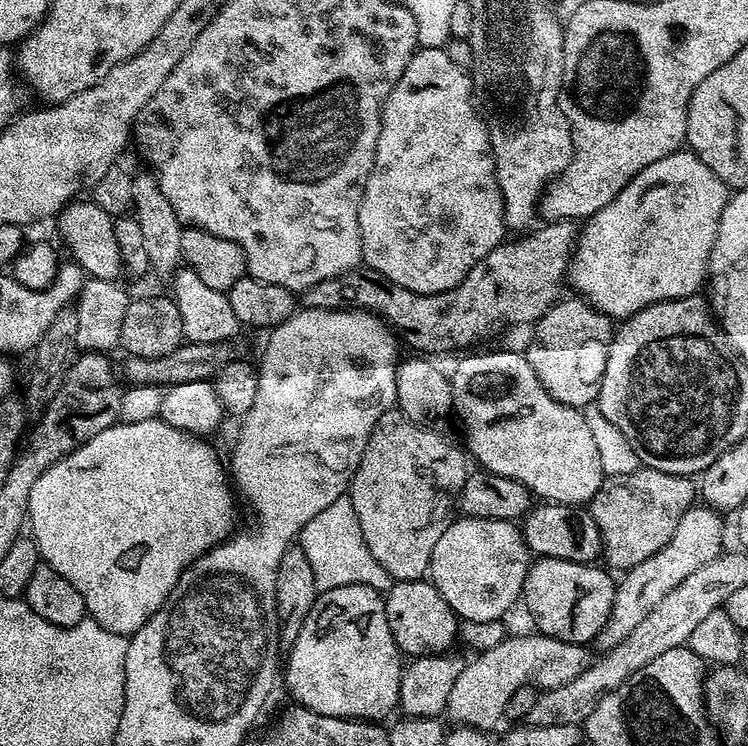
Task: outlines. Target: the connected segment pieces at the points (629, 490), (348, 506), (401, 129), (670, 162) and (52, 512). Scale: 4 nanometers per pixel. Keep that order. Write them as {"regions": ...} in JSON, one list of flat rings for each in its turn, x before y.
{"regions":[[[643,466,634,474,605,476,602,486,592,495,590,501,590,511,600,531,602,560,605,560,603,563,609,569,623,574,629,572,634,566,646,562,646,558,658,554,662,550,662,546,666,546,666,542,670,542,682,514,686,514,689,508,697,503,697,500,697,485,687,476,666,474,662,470]],[[351,495,339,496,326,510,314,514,301,530,298,545,305,551,307,561,314,572,317,593,334,590,338,586,370,586,381,594,387,593,394,581,382,570,378,558,370,554,366,538,362,538,362,526,358,526,358,514,354,514]],[[421,47,417,50,410,58,410,62,406,62,406,70,402,70,402,78,398,78,394,90,390,90,386,98,380,115,378,146,374,150,374,166,370,170,370,178,366,178,362,202,358,206,358,226,360,227,363,263,373,268,378,274,390,278,390,282,411,292,422,294,445,292,458,286,458,282,462,282,462,278,466,278,466,274,470,274,470,270,474,270,476,264,484,261,486,254,490,254,490,250,505,243,504,203,502,202,502,190,498,186,496,177,492,143,488,137,488,125,474,103,471,75,462,66,454,66,454,62,450,62,448,52,443,47]],[[681,150,671,152,666,158,658,158,658,162,650,162,646,170,642,170,623,188,618,195,602,210,598,210,594,215,583,221,578,232,578,239,574,245,574,251,570,257,570,263,566,273,567,283,573,284,577,288,579,295,587,300,593,308,606,313,609,318,627,318,642,311,646,306,658,303,659,300,676,300,679,296,690,296,701,291,708,274,708,259,714,246,714,238,718,234,718,222,722,218,722,210,728,205,730,189,727,184,706,166,691,150]],[[159,418,133,424,117,422,111,424,106,430,102,430,102,434,94,434,94,438,77,443,76,449,69,456,64,456,58,462,54,462,34,482,28,499,27,523,30,528,32,524,30,535,36,541,40,559,54,570,58,570,58,574,62,574,62,578,66,578,66,582,70,582,70,586,74,586,74,590,82,594,84,611,94,621,95,627,105,628,119,636,132,637,161,608,168,595,174,590,185,568,193,564,199,556,206,554,209,548,215,548,216,545,233,535,237,527,236,504,238,505,238,500,234,495,234,488,230,483,230,476,225,465,224,468,220,465,219,454,208,443,205,437,195,436,186,430,178,430]]]}

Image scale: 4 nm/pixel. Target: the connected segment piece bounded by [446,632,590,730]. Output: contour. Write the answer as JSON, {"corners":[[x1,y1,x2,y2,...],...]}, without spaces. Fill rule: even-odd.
{"corners":[[536,632,531,633,531,635,532,636,516,636,514,638,512,638,512,636,505,637,505,640,503,640,502,643,499,643,498,646,491,647,488,651,473,655,473,660,471,661,469,659,467,663,465,663,462,674,458,674,458,682,454,682,454,686,450,690,450,698,448,699,448,706,446,709,446,716,449,716,449,718,452,719,451,723,453,725,464,725,466,727,491,730,490,728,494,727,496,723,505,719,504,711,506,710,506,702,510,701,511,696,516,690,524,685,531,685,532,688,536,690,549,690,551,688,561,687,574,680,574,678,581,674,590,664,590,658,588,658,589,649,585,645,562,642,560,639,552,639,549,636,541,636]]}

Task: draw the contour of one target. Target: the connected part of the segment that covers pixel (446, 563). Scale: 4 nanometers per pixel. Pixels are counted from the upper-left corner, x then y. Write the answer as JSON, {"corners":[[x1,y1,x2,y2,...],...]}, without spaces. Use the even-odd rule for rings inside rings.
{"corners":[[461,515,453,519,446,534,438,538,438,546,434,546,430,582,461,621,473,620,481,624,507,617,507,612,518,604,529,567,530,553,524,541,523,531,513,521]]}

